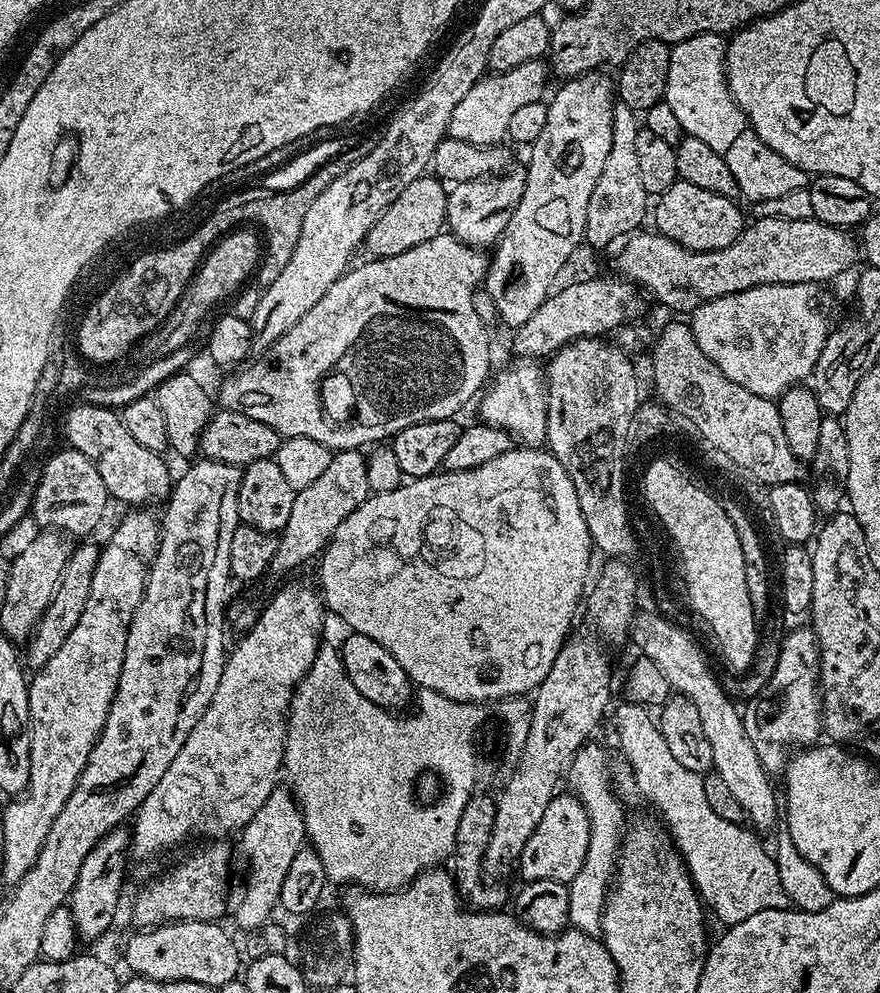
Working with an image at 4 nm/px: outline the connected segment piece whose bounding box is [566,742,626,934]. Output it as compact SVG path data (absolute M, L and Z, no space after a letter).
M589 742L572 757L572 763L566 769L566 784L569 784L571 795L577 796L584 804L590 818L590 844L586 850L586 860L582 862L582 868L568 885L568 897L570 898L570 914L568 915L571 927L583 932L599 933L600 916L604 913L604 897L608 895L609 887L614 879L616 858L620 850L622 833L625 831L624 812L620 809L620 800L612 793L612 784L608 781L608 764L604 761L604 752L596 745Z

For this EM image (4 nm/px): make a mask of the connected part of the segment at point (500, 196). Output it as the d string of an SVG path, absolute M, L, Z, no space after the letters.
M516 166L509 167L499 176L485 176L483 180L451 185L446 206L447 231L471 248L484 250L495 245L502 230L506 230L506 222L510 222L510 214L514 206L518 206L525 186L526 171Z

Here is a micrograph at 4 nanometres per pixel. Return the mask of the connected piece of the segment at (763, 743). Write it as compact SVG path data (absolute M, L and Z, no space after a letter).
M811 627L796 628L781 639L774 674L770 674L760 693L743 705L742 715L746 738L750 738L755 753L769 774L783 773L793 750L815 745L821 739L820 643Z

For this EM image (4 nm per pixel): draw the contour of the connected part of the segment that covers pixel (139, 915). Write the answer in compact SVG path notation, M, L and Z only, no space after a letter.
M208 842L205 848L188 856L184 864L176 864L169 872L152 880L136 896L132 904L132 916L141 929L155 928L173 920L211 920L221 919L224 912L224 891L228 888L228 863L233 863L234 852L224 842Z

